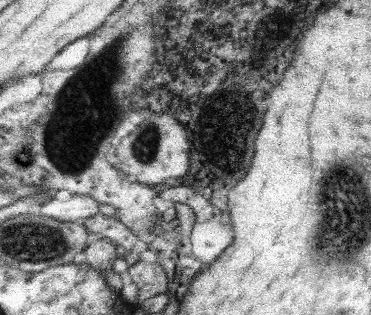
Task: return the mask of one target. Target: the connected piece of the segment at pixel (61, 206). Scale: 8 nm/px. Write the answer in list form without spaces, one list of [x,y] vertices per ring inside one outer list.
[[[71,195],[68,200],[50,199],[39,208],[39,214],[59,222],[80,222],[99,212],[99,203],[89,195]]]

